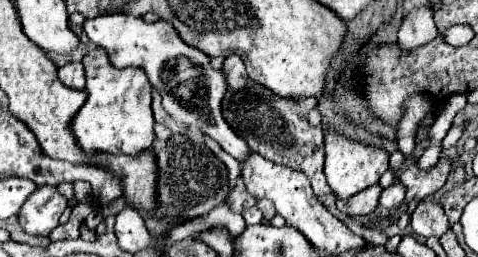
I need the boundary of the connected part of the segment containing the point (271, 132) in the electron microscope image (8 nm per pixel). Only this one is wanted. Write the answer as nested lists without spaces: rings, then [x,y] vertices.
[[[229,55],[223,61],[223,71],[227,79],[227,93],[221,101],[221,109],[227,125],[239,137],[243,137],[253,151],[257,151],[265,159],[305,173],[313,185],[315,195],[331,193],[323,173],[323,163],[325,163],[323,131],[319,127],[309,125],[307,121],[307,113],[317,105],[315,97],[285,99],[279,95],[273,95],[269,89],[261,87],[259,83],[253,83],[247,77],[245,65],[237,55]]]

